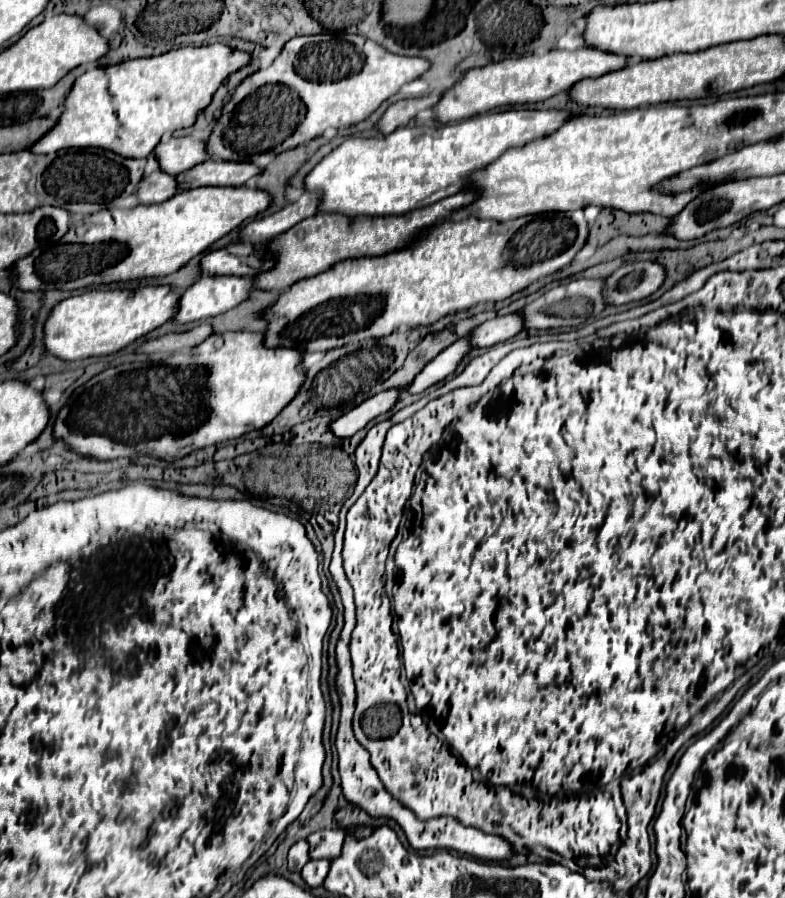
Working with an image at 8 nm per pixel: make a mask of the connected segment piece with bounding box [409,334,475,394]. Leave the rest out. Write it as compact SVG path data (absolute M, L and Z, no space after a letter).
M467 334L467 336L459 338L457 342L453 342L451 346L447 346L439 356L435 356L435 358L421 370L421 374L415 376L415 380L413 380L411 386L409 386L409 394L419 394L419 392L427 390L429 386L433 386L433 384L445 380L447 376L451 376L451 374L457 370L459 362L461 362L471 350L475 350L475 346L473 346L469 340L471 340L471 338L469 338L469 334Z

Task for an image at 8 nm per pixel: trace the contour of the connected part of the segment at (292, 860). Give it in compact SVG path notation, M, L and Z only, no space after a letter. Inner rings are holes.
M299 840L297 844L293 844L289 848L289 854L287 854L287 868L291 872L299 872L303 868L303 864L309 860L309 844L307 840Z

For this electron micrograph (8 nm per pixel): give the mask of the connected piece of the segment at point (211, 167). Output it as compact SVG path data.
M207 160L177 176L179 190L191 190L199 186L243 186L247 180L257 176L261 168L247 162L225 162Z

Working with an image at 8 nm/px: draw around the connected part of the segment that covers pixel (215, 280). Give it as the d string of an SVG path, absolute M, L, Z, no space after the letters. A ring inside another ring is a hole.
M201 276L179 298L173 322L187 324L219 316L247 300L251 290L251 278Z

